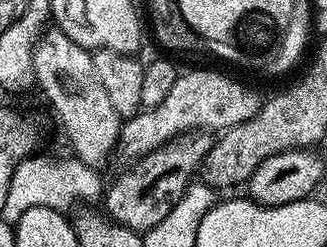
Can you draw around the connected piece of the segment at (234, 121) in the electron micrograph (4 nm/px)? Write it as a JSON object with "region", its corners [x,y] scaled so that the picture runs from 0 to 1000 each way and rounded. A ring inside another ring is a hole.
{"region":[[[602,271],[593,287],[557,283],[523,377],[511,377],[486,425],[434,441],[373,494],[355,607],[373,611],[388,648],[416,652],[569,534],[624,522],[639,538],[685,538],[743,490],[768,490],[768,474],[792,457],[801,413],[801,389],[786,389],[755,340],[676,287],[636,287],[627,271]]]}

